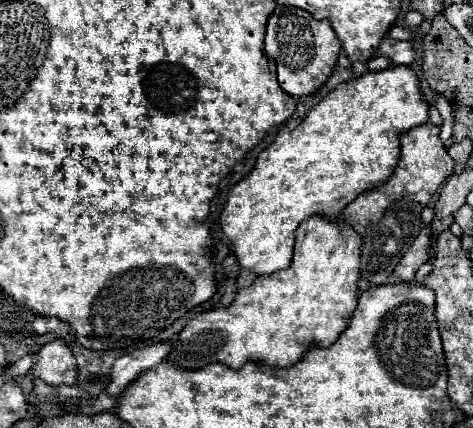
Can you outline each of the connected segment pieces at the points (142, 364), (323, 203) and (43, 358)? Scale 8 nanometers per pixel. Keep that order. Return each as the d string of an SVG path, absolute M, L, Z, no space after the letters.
M157 342L153 346L137 348L131 354L125 354L115 360L111 372L111 384L107 386L111 396L117 396L129 382L133 382L143 370L157 366L169 354L171 342Z
M393 66L393 68L387 68L387 70L381 70L381 72L367 72L355 80L349 80L349 82L343 82L339 84L335 90L331 90L319 104L313 106L313 110L305 116L305 120L301 124L297 124L295 128L285 128L277 134L277 138L273 140L271 146L267 146L259 156L257 156L257 162L253 166L253 170L243 178L239 180L235 186L231 186L229 194L227 194L227 202L225 202L225 210L221 212L221 228L233 248L233 254L239 262L239 266L243 270L251 270L255 272L257 276L269 276L277 270L283 270L283 268L289 268L291 264L291 256L293 256L293 244L295 244L295 228L305 220L309 218L311 214L325 214L325 216L339 216L339 212L361 192L369 190L369 188L375 188L381 184L381 180L387 180L389 174L393 172L393 168L397 166L397 156L399 156L399 134L413 128L413 126L419 126L419 124L425 124L427 122L427 100L425 96L421 94L421 88L419 88L419 80L417 76L413 74L411 68L407 66Z
M53 340L35 352L39 362L27 372L29 380L43 380L45 384L73 384L77 376L77 364L63 340Z

